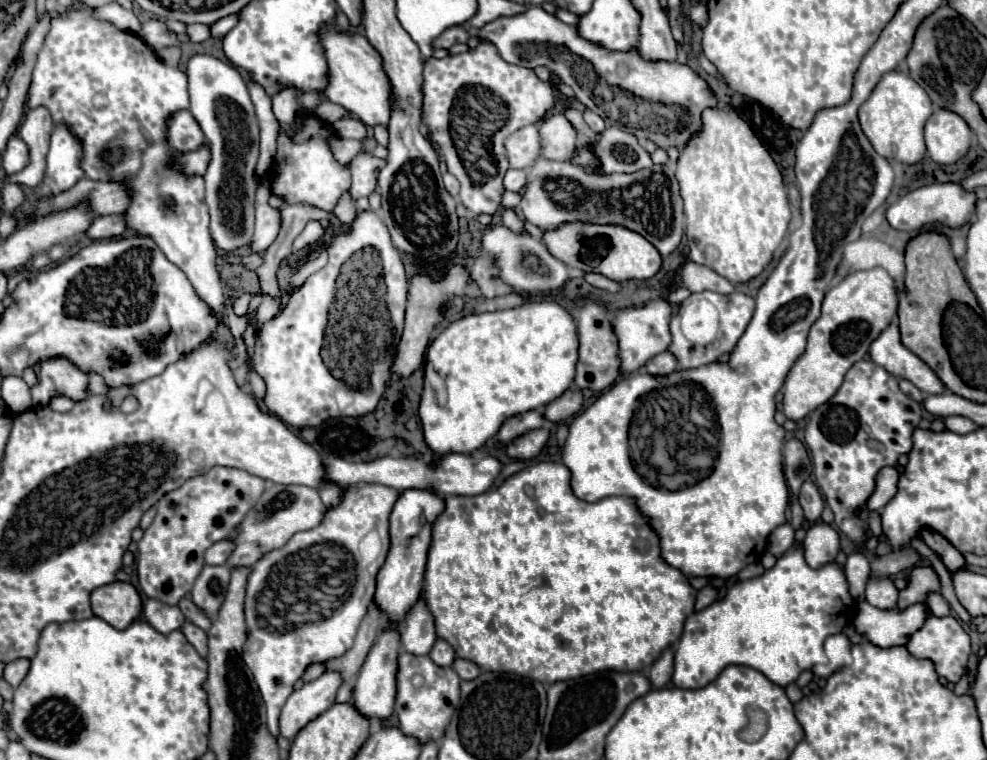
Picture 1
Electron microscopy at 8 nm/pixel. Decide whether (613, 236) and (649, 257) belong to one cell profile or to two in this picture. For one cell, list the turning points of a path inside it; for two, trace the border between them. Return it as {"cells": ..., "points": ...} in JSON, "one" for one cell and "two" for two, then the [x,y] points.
{"cells":"one","points":[[633,243]]}

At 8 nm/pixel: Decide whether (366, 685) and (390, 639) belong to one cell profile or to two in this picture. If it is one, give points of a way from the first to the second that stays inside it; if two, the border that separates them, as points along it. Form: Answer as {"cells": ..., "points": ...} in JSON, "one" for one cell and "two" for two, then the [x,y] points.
{"cells":"one","points":[[375,660]]}

